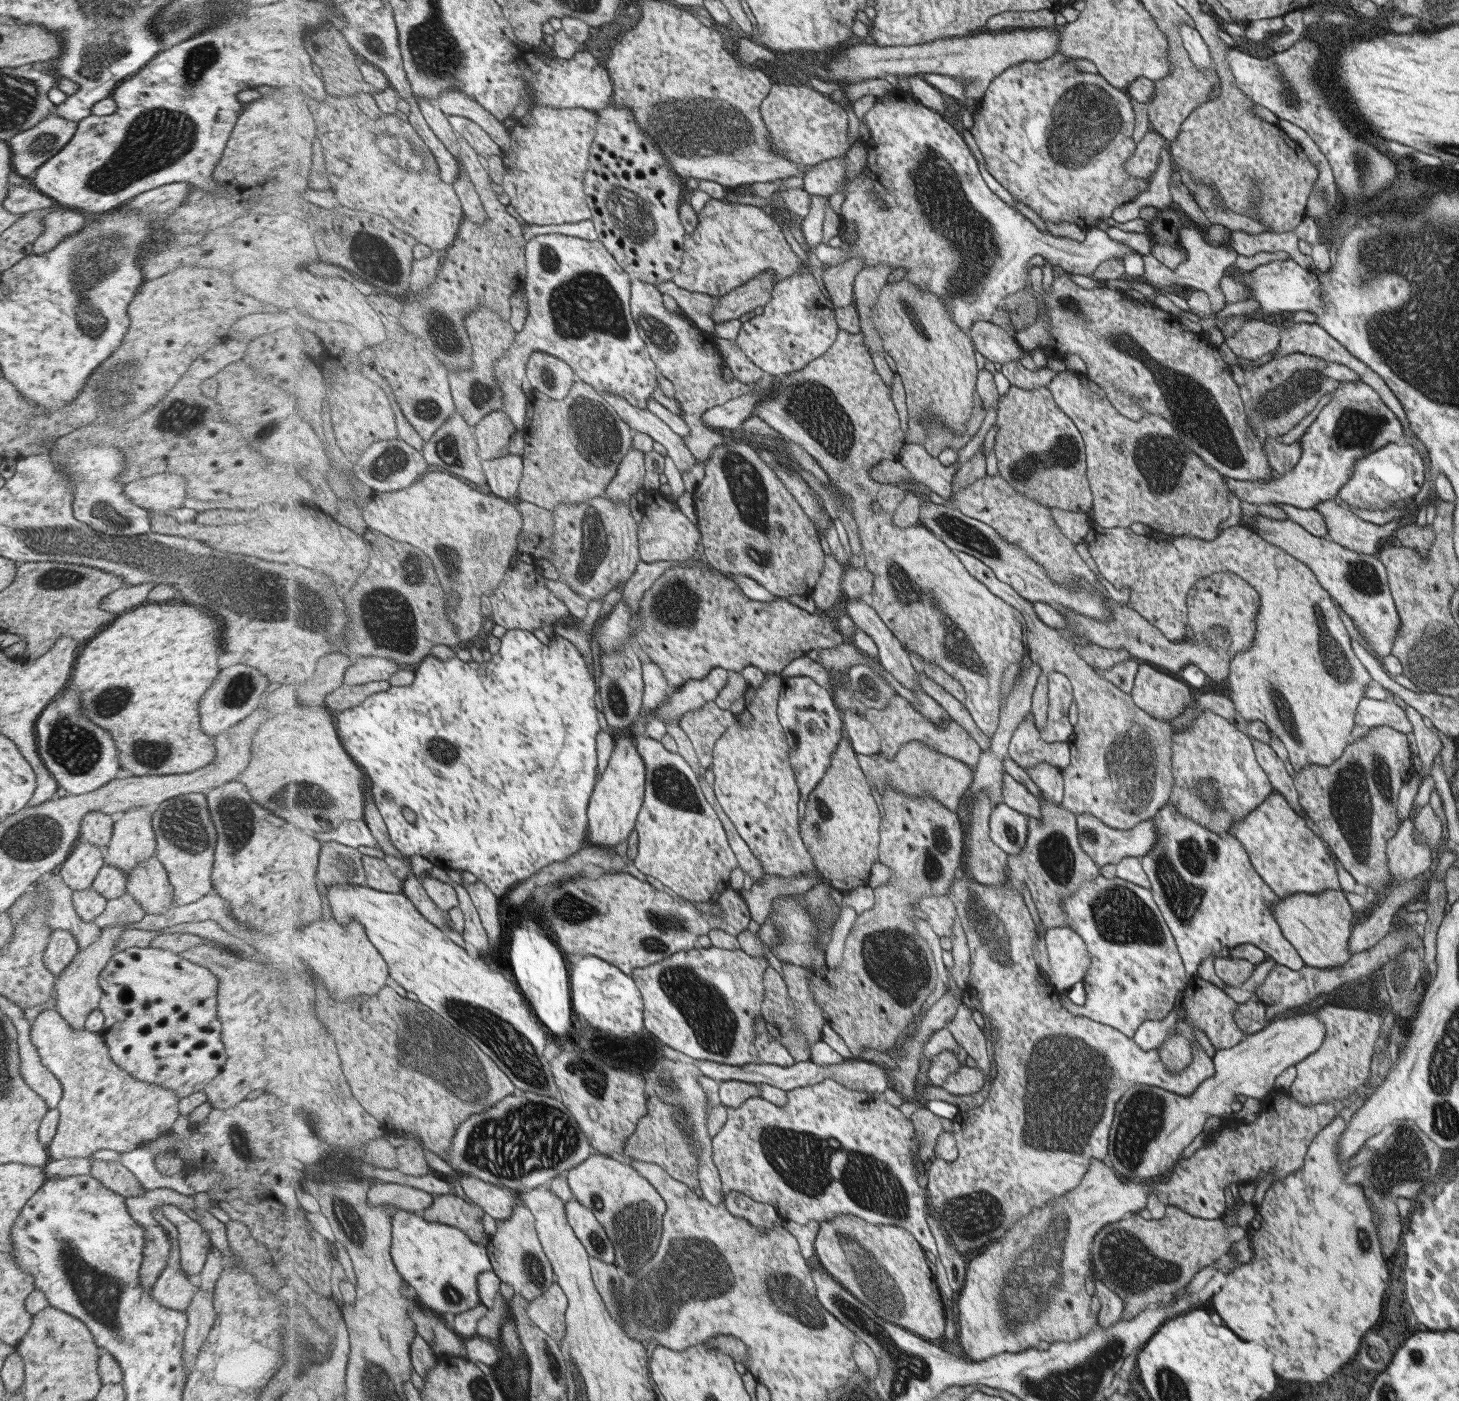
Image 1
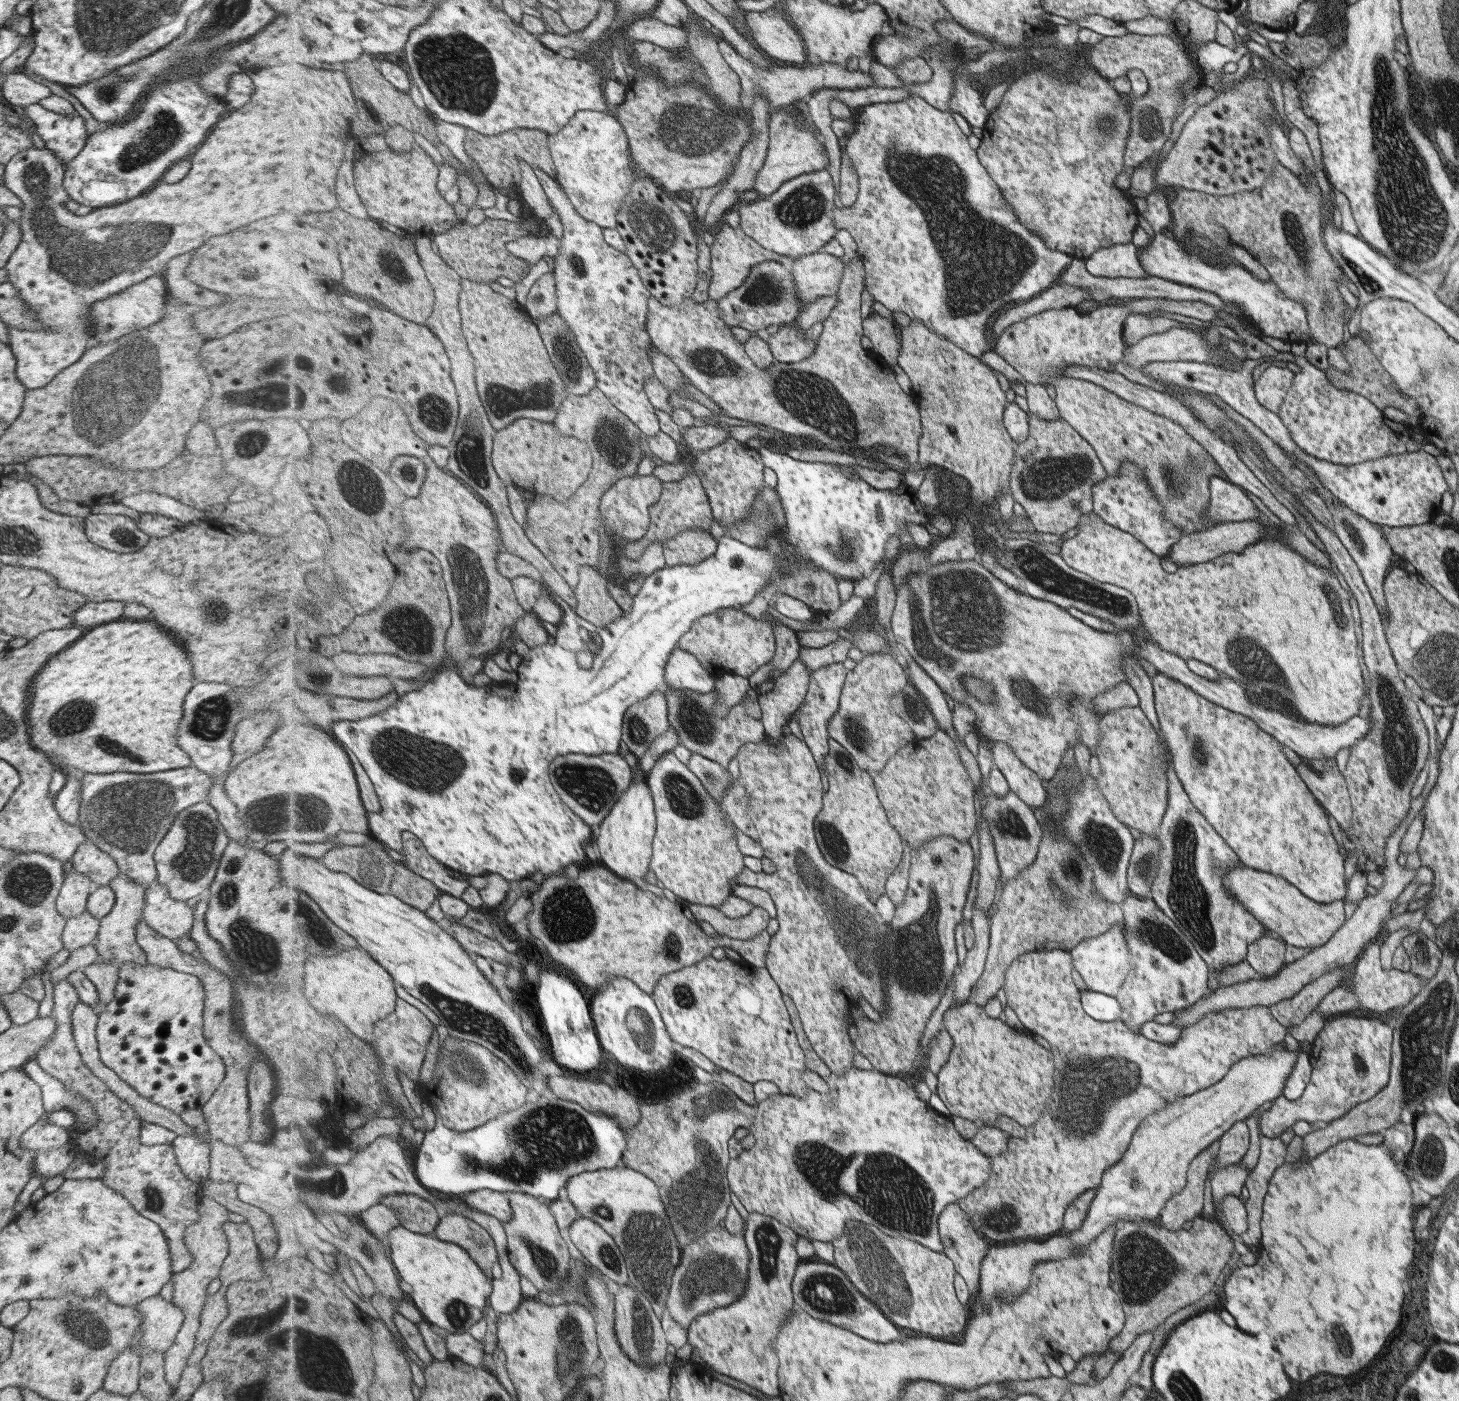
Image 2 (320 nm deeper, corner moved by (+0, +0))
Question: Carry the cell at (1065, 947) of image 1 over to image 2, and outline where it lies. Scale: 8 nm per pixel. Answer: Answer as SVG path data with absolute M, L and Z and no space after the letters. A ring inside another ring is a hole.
M1119 922L1099 936L1079 941L1079 944L1075 944L1068 952L1083 982L1087 985L1087 991L1115 997L1115 993L1119 992L1128 972L1131 971L1130 952L1124 937L1124 928Z

